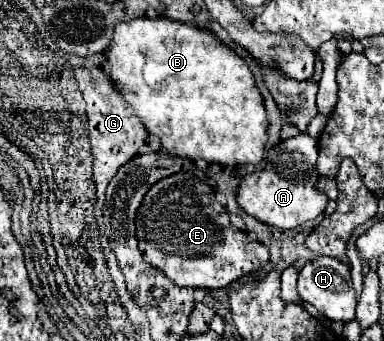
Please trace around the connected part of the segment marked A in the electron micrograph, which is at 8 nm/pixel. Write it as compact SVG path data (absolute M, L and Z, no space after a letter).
M306 133L274 145L266 153L266 167L242 179L236 195L238 205L248 215L280 229L292 229L306 221L316 219L318 215L322 215L328 203L326 195L314 189L314 183L318 179L316 159L318 159L318 141Z

